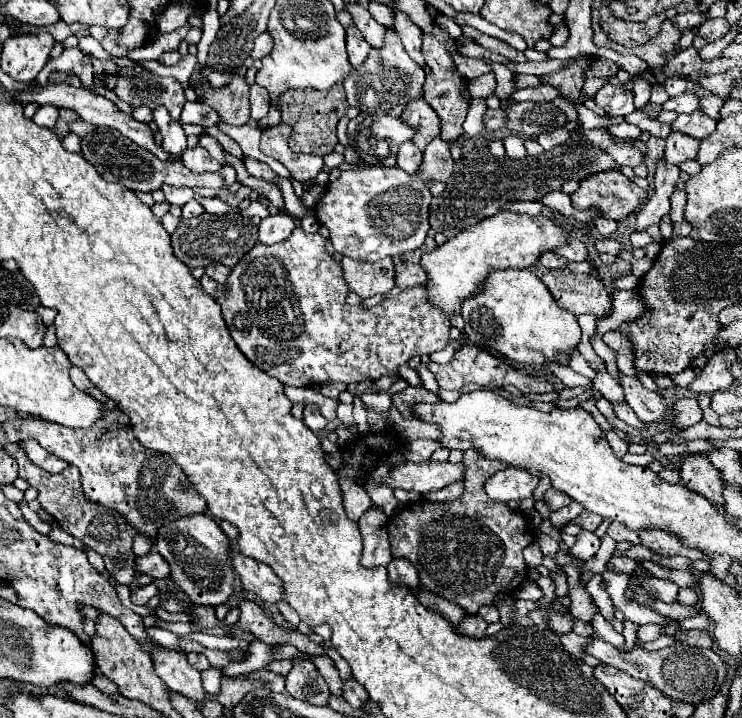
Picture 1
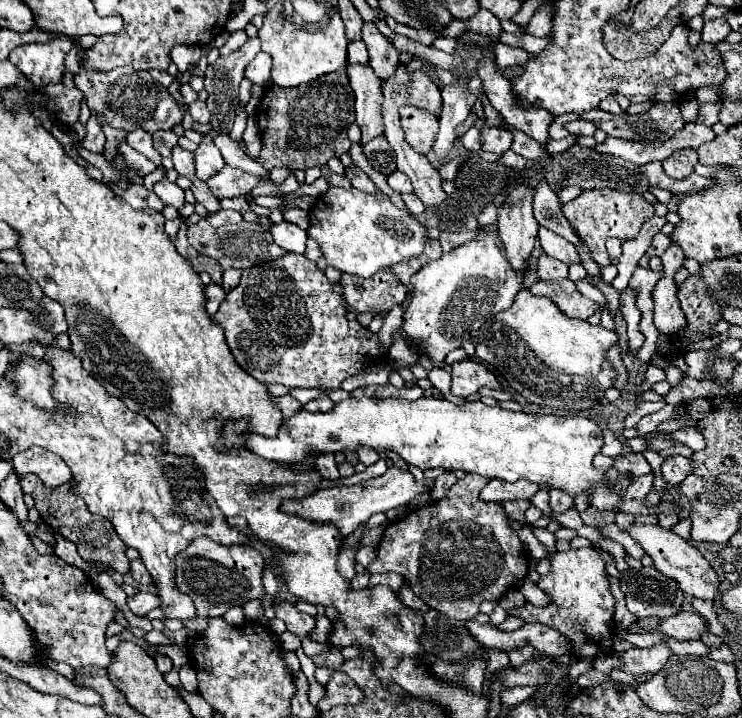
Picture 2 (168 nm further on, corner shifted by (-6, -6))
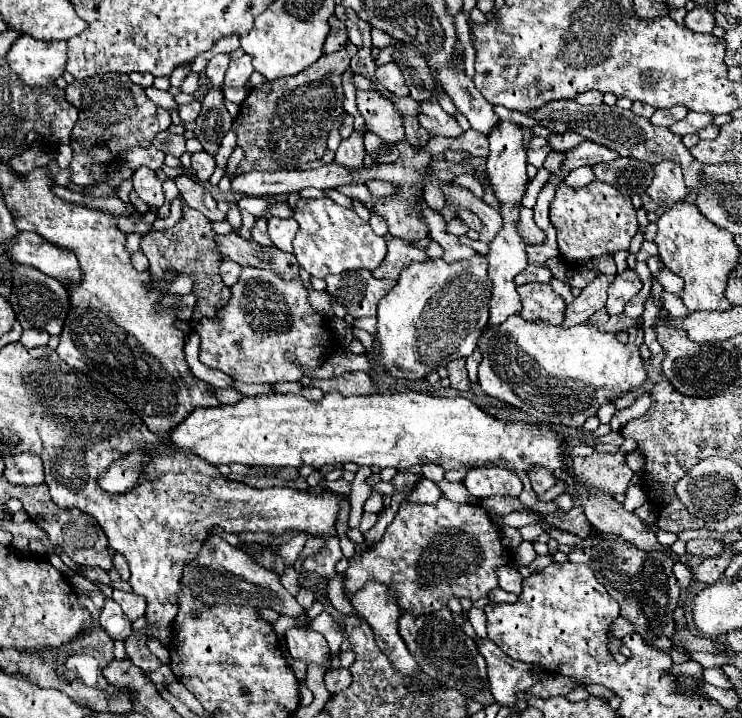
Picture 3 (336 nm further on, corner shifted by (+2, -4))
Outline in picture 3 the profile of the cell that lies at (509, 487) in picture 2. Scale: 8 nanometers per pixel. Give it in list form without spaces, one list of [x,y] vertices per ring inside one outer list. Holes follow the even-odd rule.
[[[472,468],[464,478],[464,486],[474,498],[488,498],[496,494],[520,496],[522,482],[512,470],[506,468]]]

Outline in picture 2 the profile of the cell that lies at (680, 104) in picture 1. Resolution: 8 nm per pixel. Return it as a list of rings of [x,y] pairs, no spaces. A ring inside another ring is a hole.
[[[716,100],[716,102],[708,102],[708,104],[700,104],[700,110],[698,110],[698,116],[696,116],[696,122],[706,124],[706,126],[716,124],[716,122],[718,122],[720,108],[722,108],[722,102],[720,102],[720,100]]]

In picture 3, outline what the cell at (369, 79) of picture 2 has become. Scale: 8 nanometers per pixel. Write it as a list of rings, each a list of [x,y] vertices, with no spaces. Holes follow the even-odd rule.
[[[352,132],[352,136],[348,140],[344,140],[340,144],[340,148],[336,150],[336,158],[334,162],[344,166],[344,168],[360,168],[364,160],[364,142],[362,142],[362,134]]]

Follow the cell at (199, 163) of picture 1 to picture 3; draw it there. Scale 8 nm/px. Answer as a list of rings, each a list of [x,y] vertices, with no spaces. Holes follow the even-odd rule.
[[[196,152],[196,154],[192,154],[192,170],[196,172],[196,176],[200,180],[206,182],[212,176],[214,168],[216,168],[214,156],[210,156],[208,152]]]

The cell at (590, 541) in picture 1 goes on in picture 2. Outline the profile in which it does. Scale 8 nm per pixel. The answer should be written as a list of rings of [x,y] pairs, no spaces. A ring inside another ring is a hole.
[[[588,546],[578,550],[566,550],[558,552],[552,558],[552,570],[548,576],[544,576],[538,586],[550,594],[552,602],[544,608],[534,608],[532,604],[526,604],[526,608],[512,612],[526,622],[542,622],[548,624],[562,634],[568,636],[568,640],[574,644],[572,652],[580,658],[600,658],[604,652],[610,652],[612,640],[614,640],[614,628],[612,628],[612,616],[614,616],[614,596],[610,594],[608,582],[606,582],[606,566],[602,560],[602,554]]]

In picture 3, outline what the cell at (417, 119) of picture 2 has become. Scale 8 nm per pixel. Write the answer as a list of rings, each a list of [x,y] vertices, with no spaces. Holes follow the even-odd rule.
[[[358,90],[356,106],[370,132],[378,134],[388,144],[396,144],[404,140],[402,116],[394,110],[394,104],[390,100],[386,100],[384,96],[378,96],[372,90],[366,90],[366,92]]]

